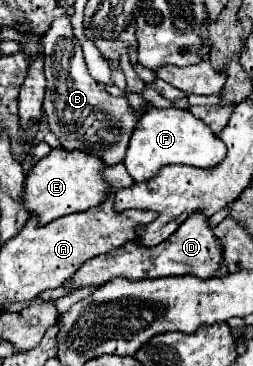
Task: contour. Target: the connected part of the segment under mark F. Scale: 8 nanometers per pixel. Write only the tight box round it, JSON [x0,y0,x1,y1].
[124,107,226,181]

